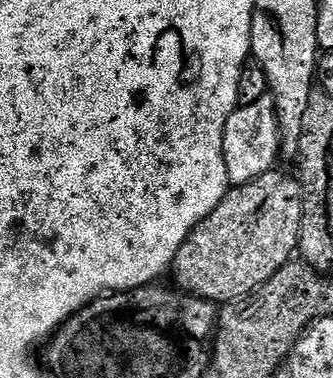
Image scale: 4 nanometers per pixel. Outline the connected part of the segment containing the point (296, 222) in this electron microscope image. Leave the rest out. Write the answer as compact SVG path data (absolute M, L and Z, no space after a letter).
M279 168L271 169L268 173L258 175L245 185L232 185L227 195L194 227L194 231L182 243L178 255L172 260L170 277L173 277L175 288L202 297L205 301L227 303L240 301L261 289L278 270L293 260L294 254L300 247L300 228L304 218L304 191L295 176L280 173Z

